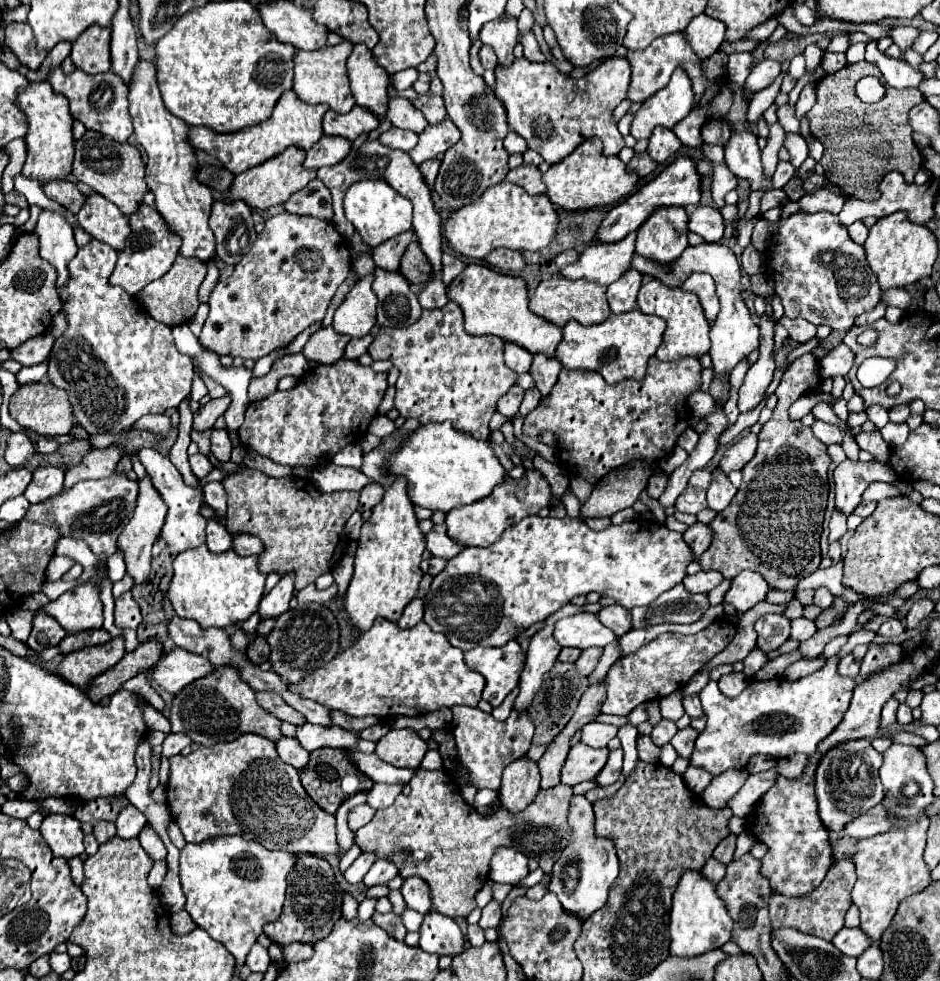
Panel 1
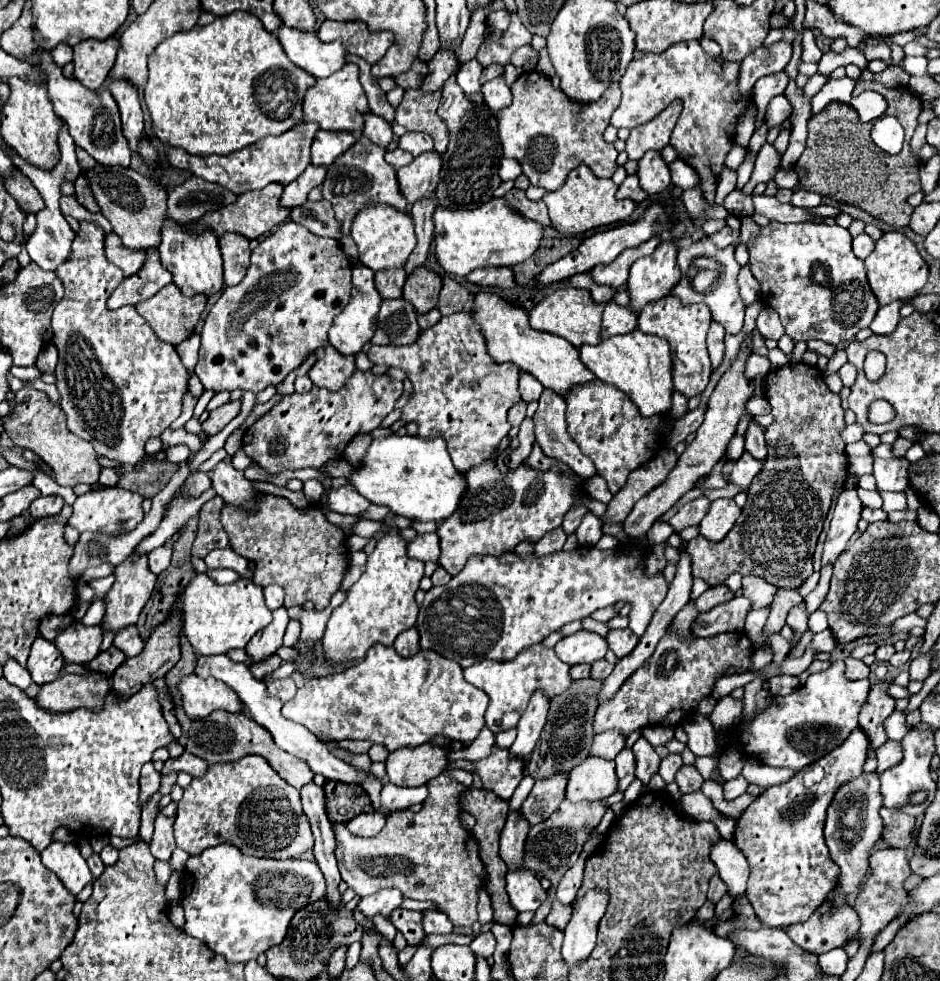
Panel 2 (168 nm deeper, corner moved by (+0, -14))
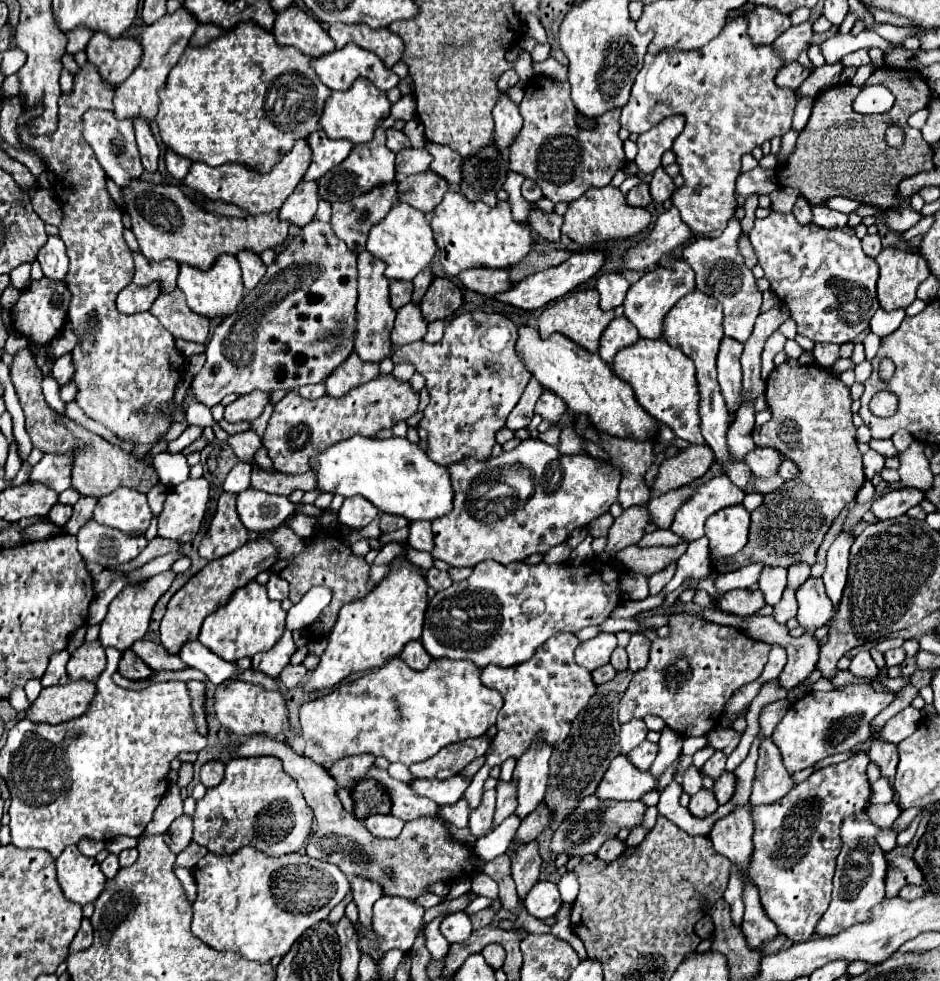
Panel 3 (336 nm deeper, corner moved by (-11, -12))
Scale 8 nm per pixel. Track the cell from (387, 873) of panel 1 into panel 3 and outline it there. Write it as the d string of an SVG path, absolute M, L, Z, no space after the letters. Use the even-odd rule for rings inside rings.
M382 896L380 900L376 900L374 908L372 908L372 932L376 934L378 938L378 946L374 946L368 938L366 938L366 932L362 930L362 938L358 940L358 948L360 952L368 954L372 960L384 956L388 950L392 948L398 948L402 950L404 954L410 952L414 940L420 936L422 932L422 926L424 926L424 908L414 904L412 900L408 898L400 898L400 896Z

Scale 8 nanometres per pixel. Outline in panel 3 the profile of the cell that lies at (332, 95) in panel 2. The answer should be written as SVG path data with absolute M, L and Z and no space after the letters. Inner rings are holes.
M358 78L350 90L332 92L332 96L324 106L320 126L332 140L344 138L350 140L352 144L366 144L372 140L378 124L390 116L390 106L392 104L386 98L386 92L376 90L376 86L372 86L372 82L368 82L366 78Z

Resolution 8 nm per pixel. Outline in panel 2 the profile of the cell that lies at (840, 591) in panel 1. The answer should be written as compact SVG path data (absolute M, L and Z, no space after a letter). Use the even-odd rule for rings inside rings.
M767 606L767 608L761 608L761 610L753 610L753 612L747 614L745 634L747 634L751 640L755 640L755 638L759 636L759 630L761 630L761 626L765 624L767 616L769 616L769 606Z

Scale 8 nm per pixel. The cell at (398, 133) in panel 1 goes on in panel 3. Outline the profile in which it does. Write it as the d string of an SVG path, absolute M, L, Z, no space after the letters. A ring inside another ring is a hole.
M408 148L396 154L396 172L398 176L412 176L430 170L432 156L426 148Z

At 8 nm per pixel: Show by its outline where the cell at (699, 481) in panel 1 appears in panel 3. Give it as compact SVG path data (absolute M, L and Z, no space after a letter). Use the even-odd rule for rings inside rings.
M772 476L772 478L756 478L754 488L756 488L758 492L762 492L762 494L768 494L768 492L774 492L774 490L782 488L782 484L784 484L784 480L782 480L780 476Z

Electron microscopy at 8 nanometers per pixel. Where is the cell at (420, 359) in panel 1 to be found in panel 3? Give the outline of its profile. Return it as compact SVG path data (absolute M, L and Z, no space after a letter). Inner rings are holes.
M466 312L456 316L444 332L444 338L438 344L426 344L424 340L406 344L392 354L392 362L410 362L416 372L426 378L426 390L430 394L430 404L424 410L424 418L420 422L422 428L428 430L428 458L440 466L448 466L452 462L460 462L466 456L474 456L478 460L488 460L492 446L496 444L494 434L506 426L506 418L512 412L512 406L520 400L524 386L528 384L528 370L516 352L518 326L502 316L502 314L486 314L486 312Z

